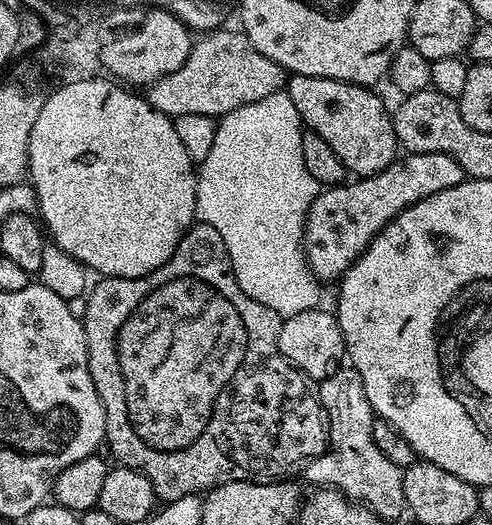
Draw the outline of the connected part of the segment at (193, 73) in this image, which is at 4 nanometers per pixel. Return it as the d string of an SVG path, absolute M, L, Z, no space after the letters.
M226 31L207 32L201 38L195 39L188 54L188 62L184 62L180 70L172 70L172 74L149 85L145 89L144 99L156 110L171 118L184 114L208 114L221 118L240 106L248 106L248 102L260 102L260 98L268 98L268 94L283 91L288 80L283 68L272 62L272 58L264 58L264 54L260 54L260 50L256 50L250 39L241 31Z

